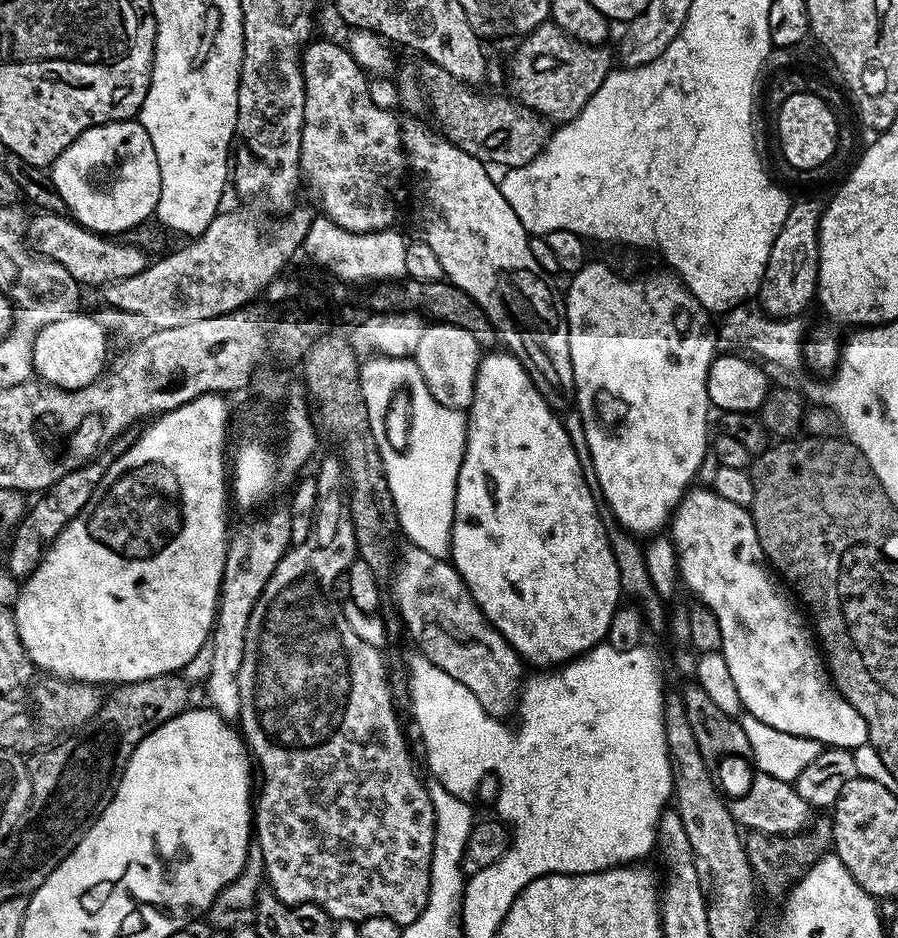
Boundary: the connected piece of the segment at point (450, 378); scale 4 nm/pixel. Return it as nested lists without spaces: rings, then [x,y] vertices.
[[[432,322],[427,325],[419,339],[414,359],[421,378],[426,382],[430,394],[441,408],[467,410],[474,398],[474,382],[482,355],[482,346],[462,326]]]

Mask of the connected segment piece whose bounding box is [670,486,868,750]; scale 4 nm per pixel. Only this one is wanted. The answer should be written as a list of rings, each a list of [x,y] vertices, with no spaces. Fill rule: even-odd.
[[[696,486],[684,493],[676,511],[672,513],[670,535],[672,543],[676,545],[676,559],[680,561],[683,587],[688,587],[699,603],[718,614],[718,626],[722,626],[724,643],[722,651],[726,666],[730,666],[730,675],[734,678],[734,687],[738,690],[743,711],[766,722],[766,726],[774,726],[774,730],[810,738],[822,746],[849,750],[865,747],[868,744],[866,718],[862,718],[862,714],[858,714],[858,710],[846,702],[846,698],[832,683],[826,661],[805,613],[764,558],[751,511],[736,506],[734,502],[726,502],[726,498],[713,492],[711,487]]]

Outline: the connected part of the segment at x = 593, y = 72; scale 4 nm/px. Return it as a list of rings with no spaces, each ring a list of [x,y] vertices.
[[[551,22],[538,25],[517,44],[508,64],[507,91],[549,122],[567,122],[577,116],[614,68],[614,56],[607,47],[578,42]]]

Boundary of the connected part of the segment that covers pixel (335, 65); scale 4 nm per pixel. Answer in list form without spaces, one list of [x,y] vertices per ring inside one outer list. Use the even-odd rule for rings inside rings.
[[[313,39],[303,49],[300,69],[304,75],[304,121],[302,122],[302,142],[300,143],[300,175],[303,183],[306,188],[309,188],[316,195],[316,200],[320,203],[319,211],[338,226],[342,226],[342,230],[350,230],[351,232],[378,232],[384,230],[380,224],[380,170],[390,172],[398,166],[406,166],[401,121],[396,121],[386,109],[379,108],[376,105],[376,100],[372,97],[371,90],[368,89],[369,77],[364,69],[358,66],[358,62],[354,62],[354,58],[343,43],[331,44],[328,40]]]

